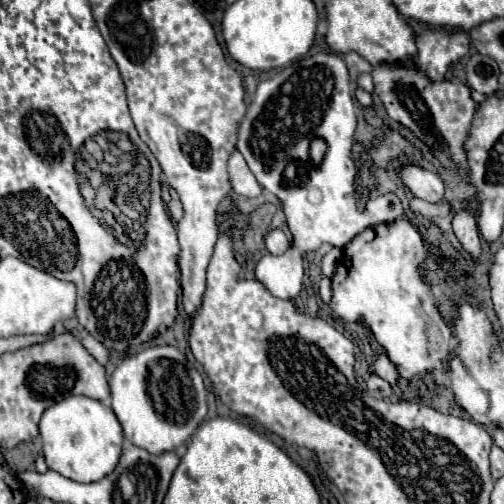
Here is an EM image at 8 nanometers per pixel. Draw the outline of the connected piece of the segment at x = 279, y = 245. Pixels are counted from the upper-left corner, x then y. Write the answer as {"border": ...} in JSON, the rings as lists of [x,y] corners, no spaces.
{"border":[[[275,228],[275,230],[271,230],[269,234],[267,234],[267,238],[265,238],[265,246],[267,246],[267,250],[271,252],[271,254],[283,254],[287,248],[289,248],[289,238],[279,230],[279,228]]]}

